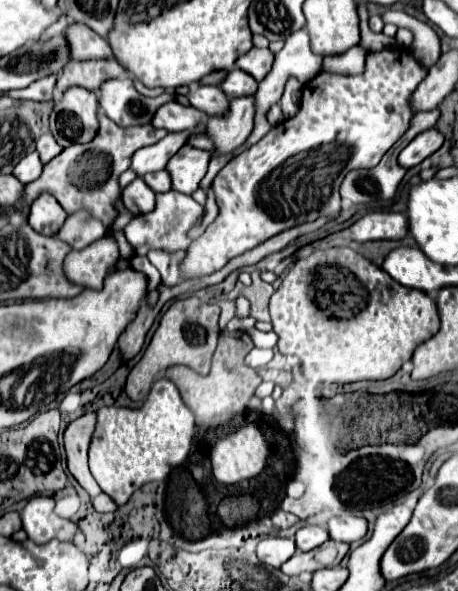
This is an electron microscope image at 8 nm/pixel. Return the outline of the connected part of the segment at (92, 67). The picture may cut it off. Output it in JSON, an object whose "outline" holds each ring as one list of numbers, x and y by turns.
{"outline":[[70,59,62,73,58,75,56,87,54,87,54,97,56,93,60,95,64,91,64,87,68,85,80,85,80,87,88,87,90,91,98,89,100,83,104,79,112,79,112,77,120,77,124,71,122,65,118,65,116,59,90,59,90,61,74,61]]}

